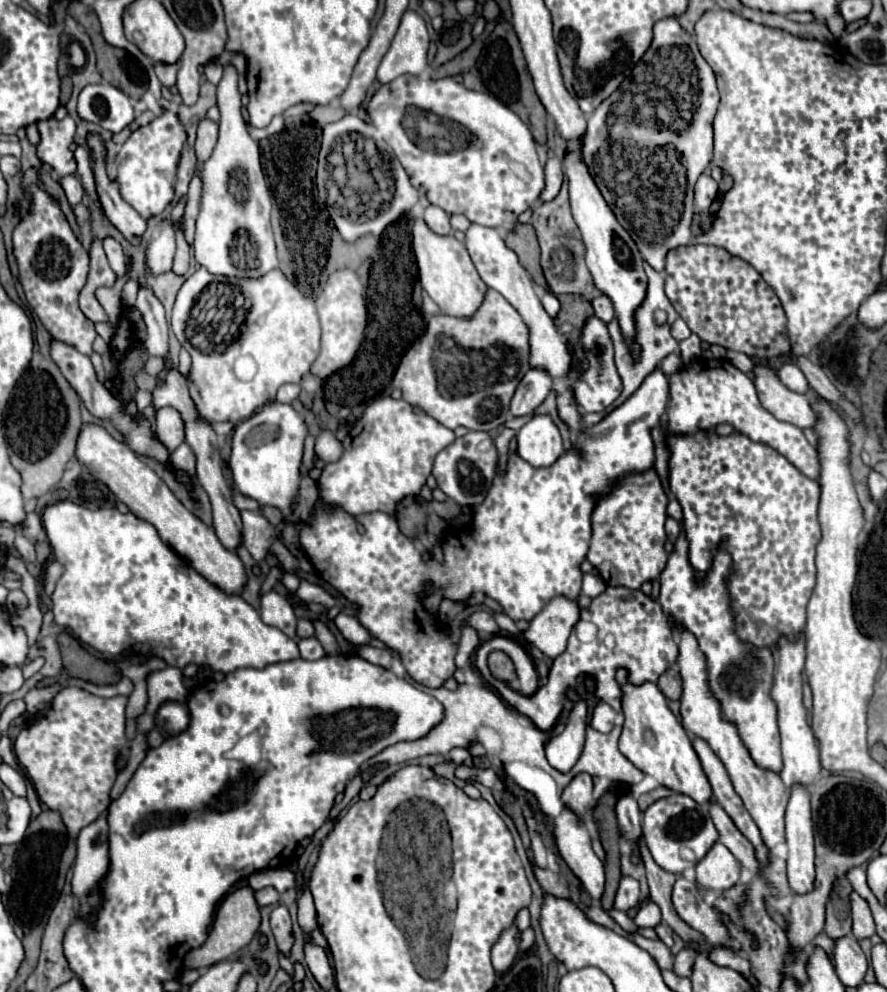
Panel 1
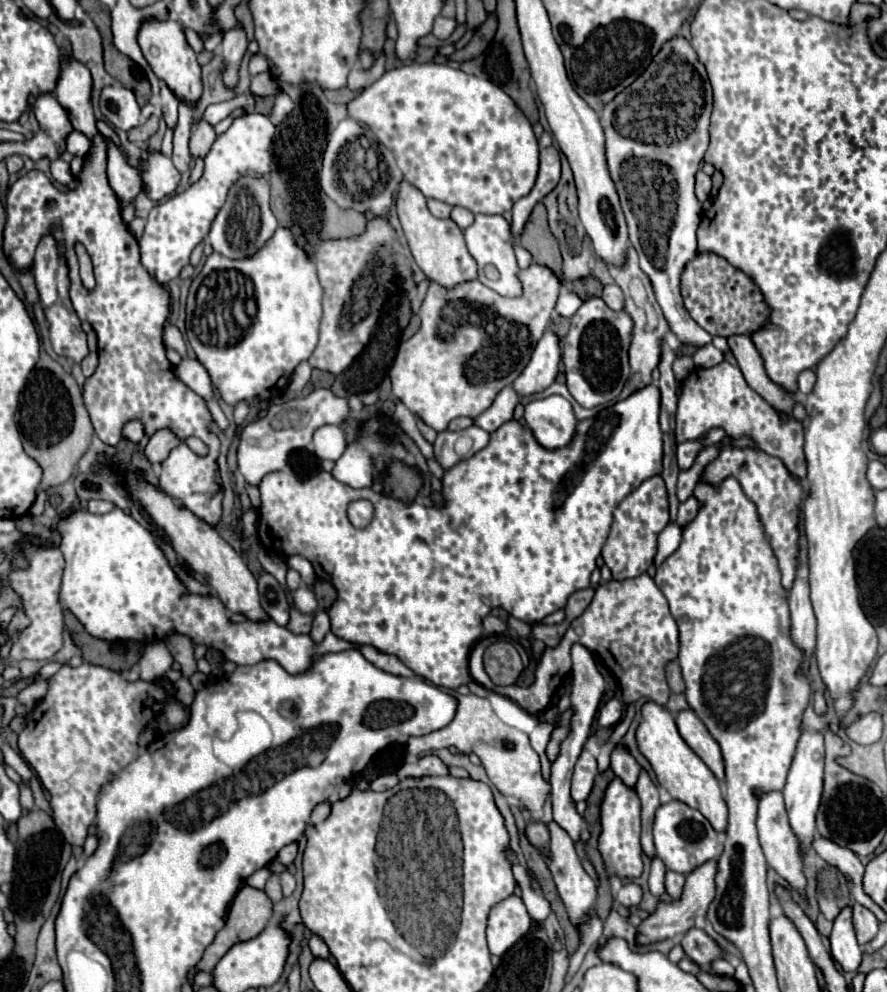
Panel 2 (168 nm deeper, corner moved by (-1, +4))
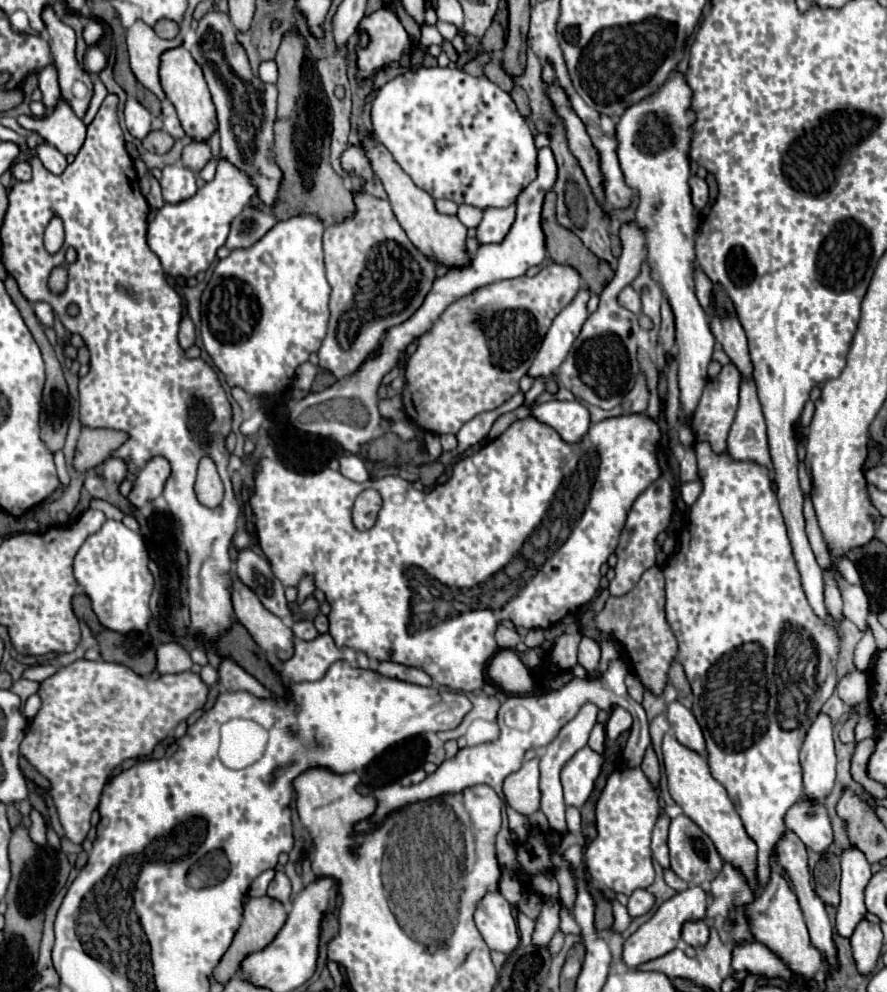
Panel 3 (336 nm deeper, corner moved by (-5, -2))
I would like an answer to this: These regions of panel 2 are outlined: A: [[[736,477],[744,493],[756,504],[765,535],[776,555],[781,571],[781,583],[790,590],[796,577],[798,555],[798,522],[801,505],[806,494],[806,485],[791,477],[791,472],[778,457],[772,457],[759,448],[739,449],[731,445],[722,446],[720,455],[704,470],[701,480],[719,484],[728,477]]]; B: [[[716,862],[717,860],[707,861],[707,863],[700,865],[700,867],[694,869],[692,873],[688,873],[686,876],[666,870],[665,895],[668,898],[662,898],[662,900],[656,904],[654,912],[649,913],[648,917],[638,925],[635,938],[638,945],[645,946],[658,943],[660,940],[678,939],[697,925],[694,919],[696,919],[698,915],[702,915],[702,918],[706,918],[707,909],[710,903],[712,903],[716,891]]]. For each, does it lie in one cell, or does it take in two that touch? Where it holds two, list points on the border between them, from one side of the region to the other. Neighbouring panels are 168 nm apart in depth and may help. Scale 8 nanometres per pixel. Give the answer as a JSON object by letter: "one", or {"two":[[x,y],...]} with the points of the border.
{"A":"one","B":{"two":[[686,876],[681,888],[681,894],[676,899],[667,898]]}}

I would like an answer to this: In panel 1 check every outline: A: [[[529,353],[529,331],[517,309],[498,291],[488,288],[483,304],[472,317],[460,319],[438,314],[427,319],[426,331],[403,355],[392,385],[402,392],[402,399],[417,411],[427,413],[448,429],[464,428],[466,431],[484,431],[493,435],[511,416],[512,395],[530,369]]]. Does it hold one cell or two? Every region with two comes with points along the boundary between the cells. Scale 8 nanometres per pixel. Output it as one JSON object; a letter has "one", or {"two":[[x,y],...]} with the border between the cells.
{"A":"one"}

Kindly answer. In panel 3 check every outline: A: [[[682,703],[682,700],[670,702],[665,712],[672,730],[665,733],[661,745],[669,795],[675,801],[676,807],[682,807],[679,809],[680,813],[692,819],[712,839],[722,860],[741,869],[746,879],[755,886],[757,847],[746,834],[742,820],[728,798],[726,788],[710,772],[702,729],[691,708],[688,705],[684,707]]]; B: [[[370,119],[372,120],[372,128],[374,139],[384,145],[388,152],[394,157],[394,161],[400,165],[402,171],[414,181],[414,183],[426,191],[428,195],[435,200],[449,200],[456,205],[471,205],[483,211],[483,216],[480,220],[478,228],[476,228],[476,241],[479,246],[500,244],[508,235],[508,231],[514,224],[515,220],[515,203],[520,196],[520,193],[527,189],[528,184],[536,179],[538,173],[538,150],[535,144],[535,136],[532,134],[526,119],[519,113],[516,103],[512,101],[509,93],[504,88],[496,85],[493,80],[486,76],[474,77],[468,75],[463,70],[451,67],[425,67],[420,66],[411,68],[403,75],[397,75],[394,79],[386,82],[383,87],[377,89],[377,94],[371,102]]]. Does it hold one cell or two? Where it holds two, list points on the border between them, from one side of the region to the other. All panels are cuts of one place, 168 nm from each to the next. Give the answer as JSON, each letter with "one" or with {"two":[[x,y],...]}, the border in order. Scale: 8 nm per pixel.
{"A":{"two":[[672,731],[680,743],[706,758]]},"B":{"two":[[514,205],[488,207],[483,211]]}}

